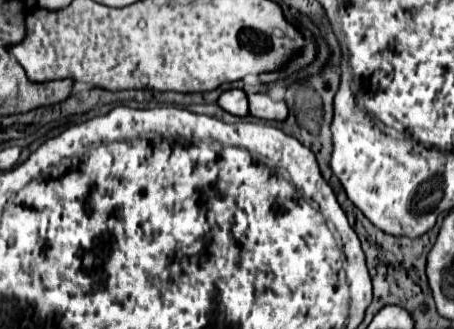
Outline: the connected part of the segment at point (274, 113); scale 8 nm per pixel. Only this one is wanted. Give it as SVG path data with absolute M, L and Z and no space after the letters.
M251 93L249 97L249 113L267 121L283 121L287 117L285 101L273 101L267 93Z

